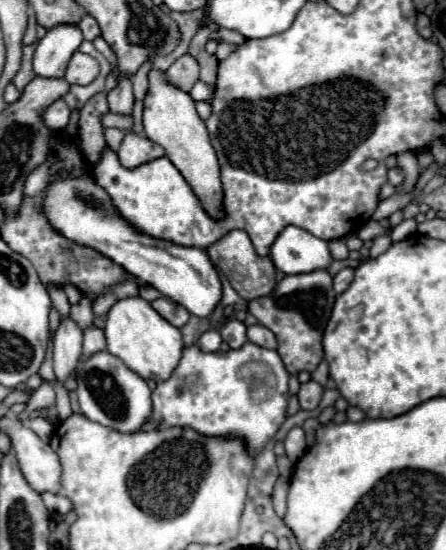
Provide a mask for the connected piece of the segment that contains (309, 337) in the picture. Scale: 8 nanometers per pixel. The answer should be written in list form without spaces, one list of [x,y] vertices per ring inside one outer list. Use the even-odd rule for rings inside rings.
[[[325,269],[311,273],[285,275],[271,295],[255,299],[249,303],[249,311],[257,317],[261,325],[271,329],[279,341],[279,355],[289,373],[315,371],[323,359],[323,331],[327,327],[337,293],[333,291],[333,277]]]

